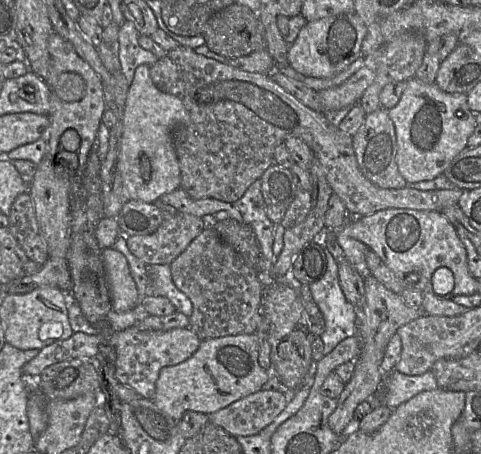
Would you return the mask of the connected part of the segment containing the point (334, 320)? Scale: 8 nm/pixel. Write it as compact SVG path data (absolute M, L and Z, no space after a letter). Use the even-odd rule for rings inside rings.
M325 248L325 252L328 259L327 271L320 279L309 284L309 288L325 320L325 331L321 335L321 339L324 344L324 353L327 354L345 338L359 334L359 310L346 299L341 289L338 277L338 263L327 248Z

